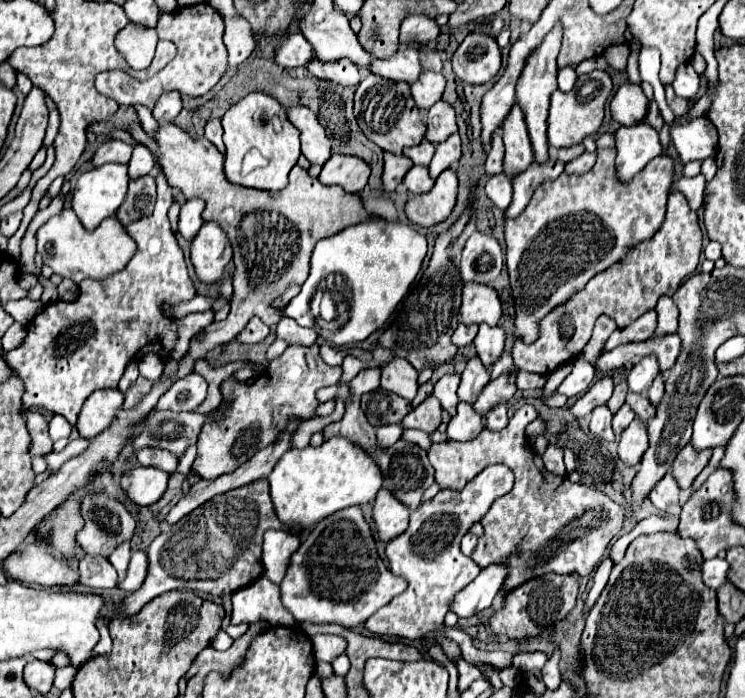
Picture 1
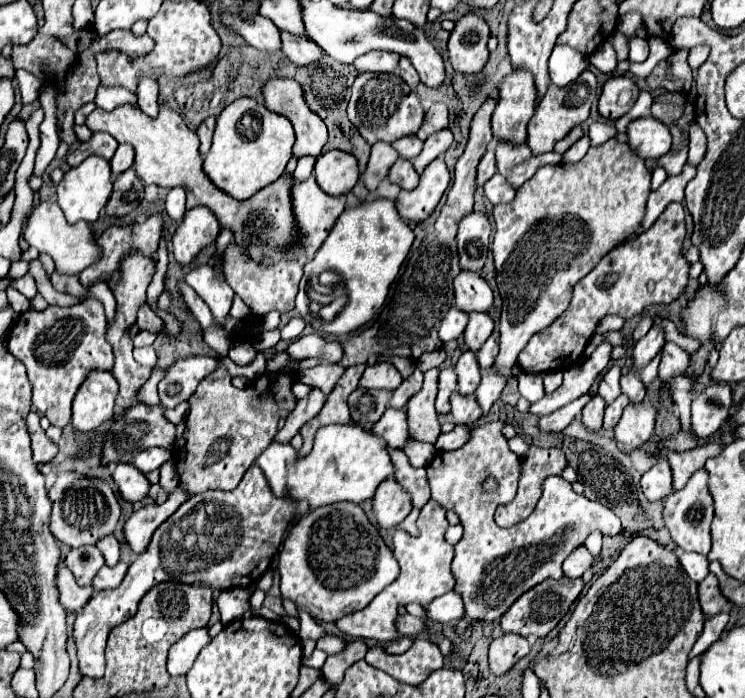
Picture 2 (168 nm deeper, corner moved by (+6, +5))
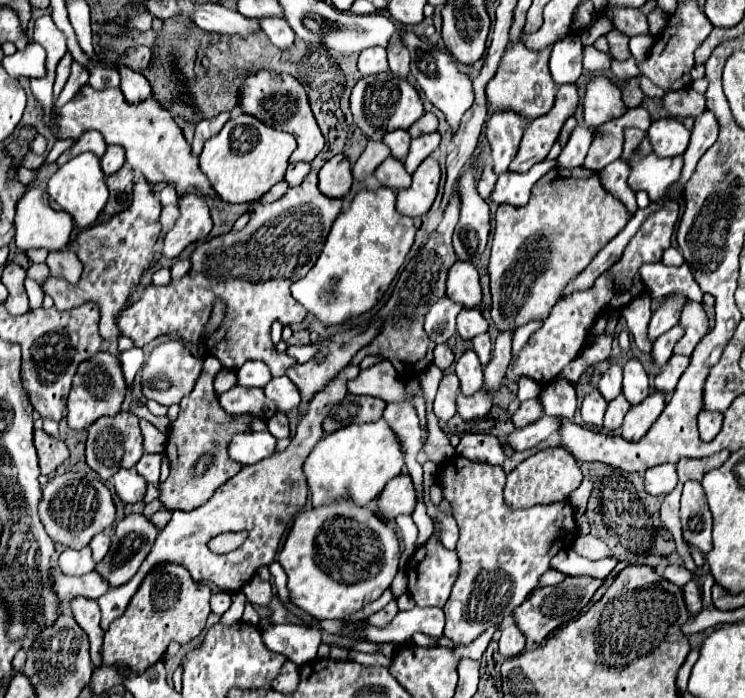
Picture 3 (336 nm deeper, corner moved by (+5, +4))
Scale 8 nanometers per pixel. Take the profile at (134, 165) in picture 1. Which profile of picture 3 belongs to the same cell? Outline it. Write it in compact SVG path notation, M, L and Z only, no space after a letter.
M109 145L107 151L105 151L105 155L101 157L101 169L103 169L103 173L105 175L115 173L115 171L119 171L123 167L123 163L125 163L123 149L117 147L117 145Z

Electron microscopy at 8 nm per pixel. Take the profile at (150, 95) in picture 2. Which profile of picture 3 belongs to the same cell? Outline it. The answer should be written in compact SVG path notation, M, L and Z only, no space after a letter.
M121 67L117 71L119 71L119 77L121 77L119 89L125 95L125 101L129 101L129 103L141 103L147 97L151 97L149 81L141 73L137 73L137 71L129 69L129 67Z

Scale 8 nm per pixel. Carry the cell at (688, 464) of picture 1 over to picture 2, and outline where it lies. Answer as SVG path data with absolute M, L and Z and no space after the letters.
M712 442L706 446L696 446L690 452L670 452L668 454L668 462L674 474L674 490L684 488L684 484L690 480L690 476L704 468L706 460L712 456L718 456L722 452L722 446Z

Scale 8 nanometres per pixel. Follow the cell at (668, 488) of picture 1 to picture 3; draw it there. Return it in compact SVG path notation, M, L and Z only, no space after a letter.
M673 463L657 465L645 473L645 489L649 495L667 495L677 483L677 471Z

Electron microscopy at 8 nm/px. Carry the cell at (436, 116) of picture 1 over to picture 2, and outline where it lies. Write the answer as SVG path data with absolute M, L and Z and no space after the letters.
M438 102L438 104L432 104L430 110L424 114L424 122L416 136L420 140L426 140L428 136L432 136L434 132L438 132L442 128L448 128L448 108L444 102Z

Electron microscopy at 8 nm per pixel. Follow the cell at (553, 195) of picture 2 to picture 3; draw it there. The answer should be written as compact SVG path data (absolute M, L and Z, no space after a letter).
M555 167L535 183L527 205L499 205L489 259L491 319L497 329L515 329L533 319L547 319L551 307L561 299L565 285L593 261L593 257L627 225L627 221L629 213L625 205L601 187L595 171L585 167Z

